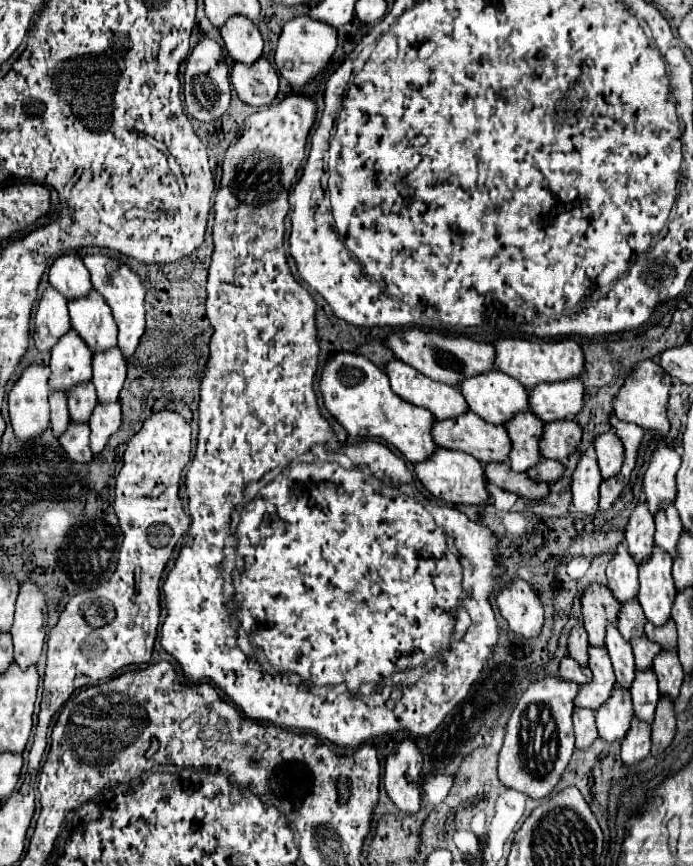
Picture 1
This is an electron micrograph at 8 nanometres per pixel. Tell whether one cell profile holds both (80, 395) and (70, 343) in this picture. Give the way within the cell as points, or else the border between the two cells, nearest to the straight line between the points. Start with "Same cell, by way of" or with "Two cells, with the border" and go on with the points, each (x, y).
Two cells, with the border (66, 395), (69, 393), (69, 390), (72, 390), (75, 386), (80, 386), (91, 382)

